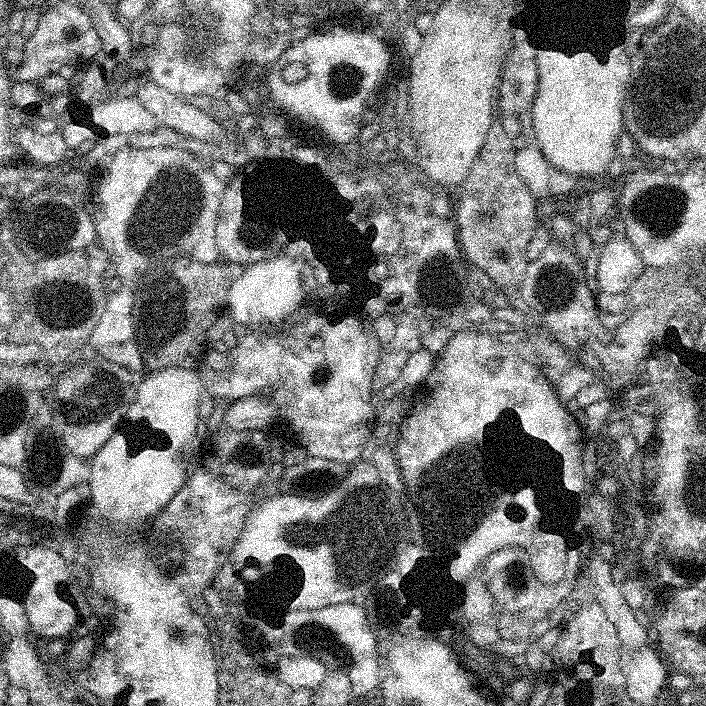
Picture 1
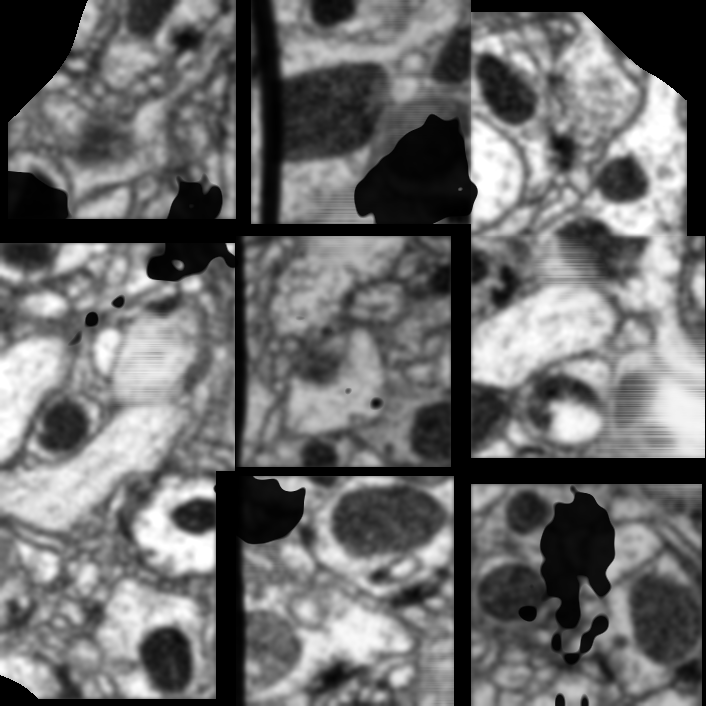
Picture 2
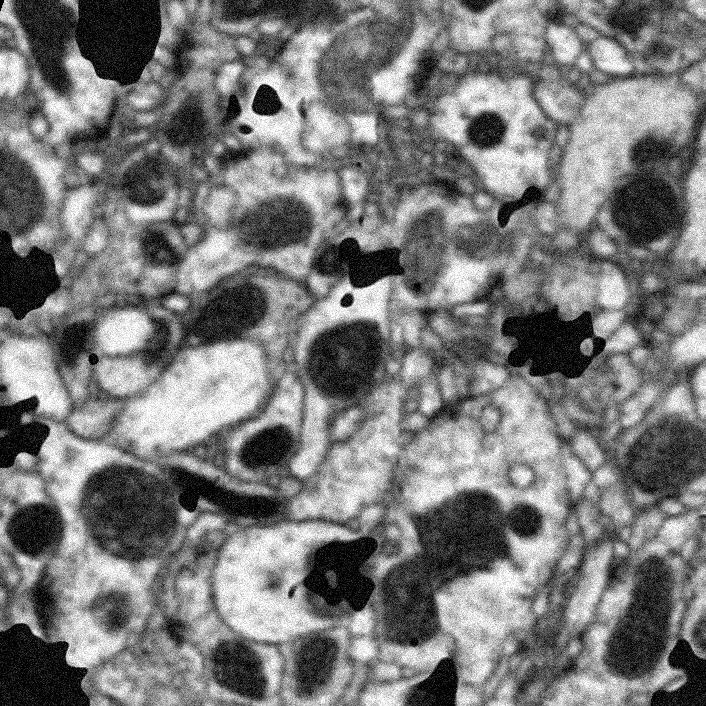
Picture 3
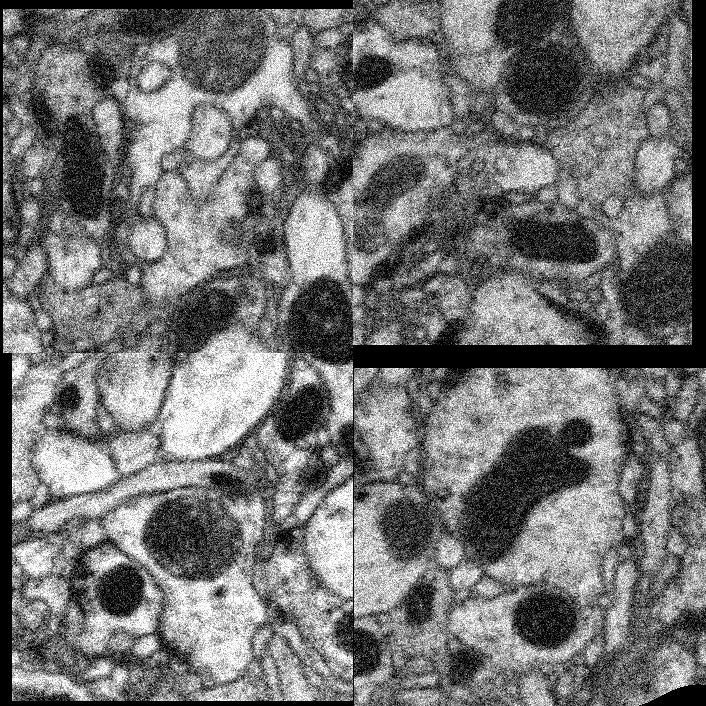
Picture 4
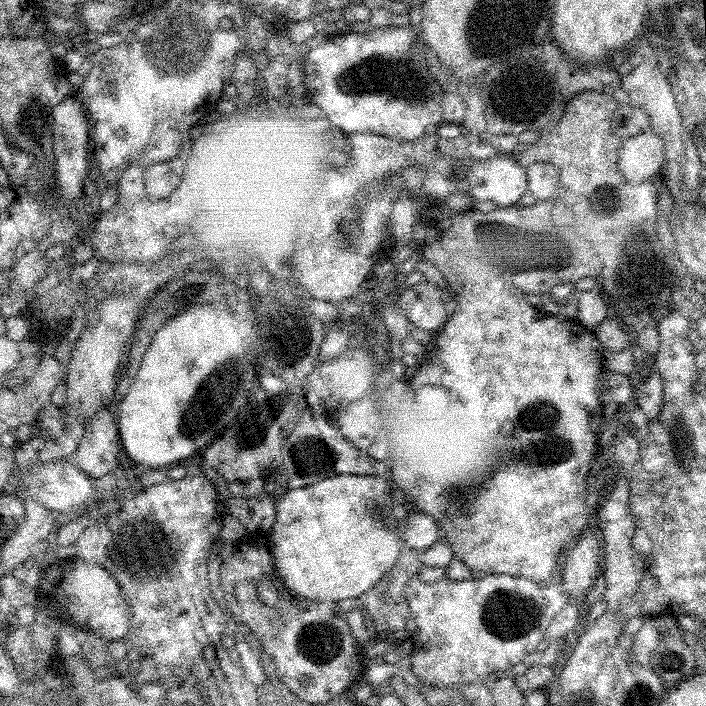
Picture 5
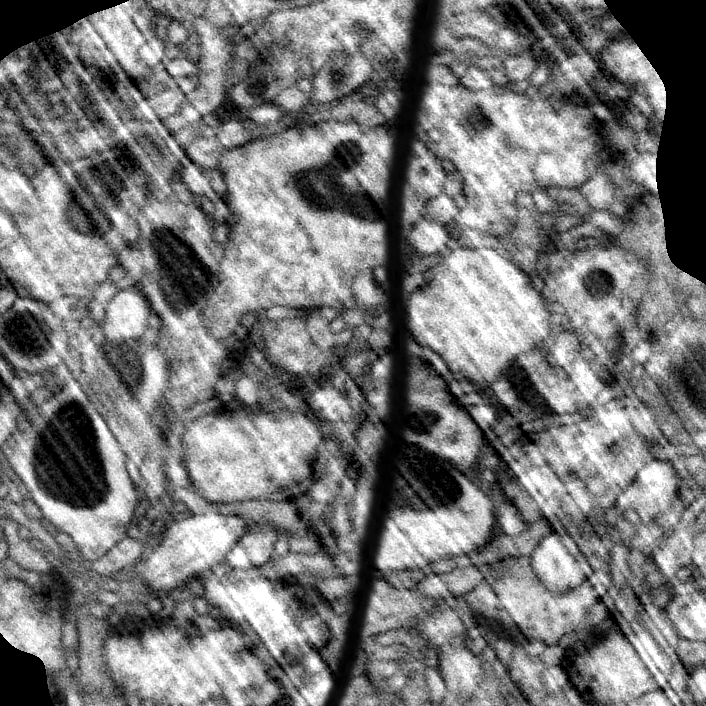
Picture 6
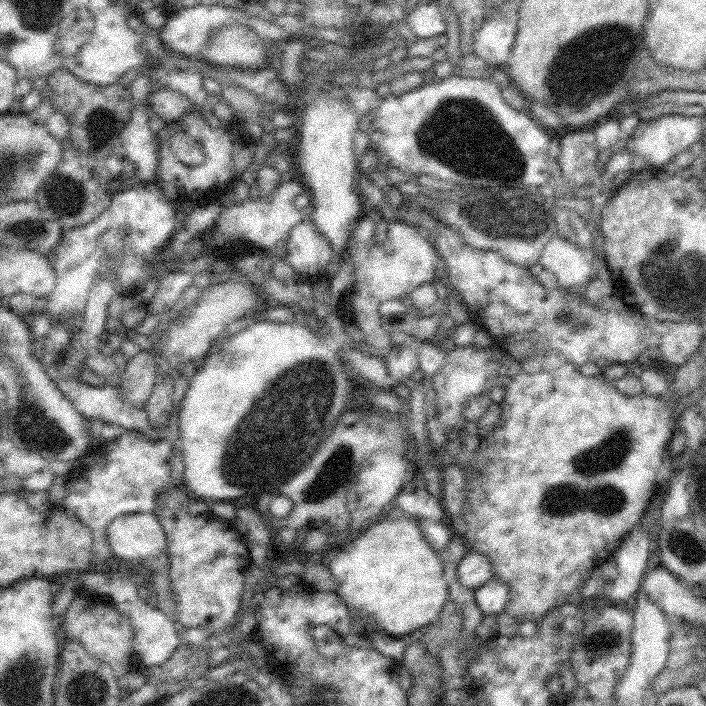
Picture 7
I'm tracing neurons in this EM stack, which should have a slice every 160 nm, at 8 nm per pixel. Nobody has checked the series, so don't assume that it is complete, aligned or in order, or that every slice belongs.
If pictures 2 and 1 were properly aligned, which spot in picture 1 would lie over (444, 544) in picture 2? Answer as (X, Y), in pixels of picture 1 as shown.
(107, 232)

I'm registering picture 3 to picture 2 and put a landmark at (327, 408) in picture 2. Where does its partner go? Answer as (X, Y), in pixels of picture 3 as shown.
(341, 312)

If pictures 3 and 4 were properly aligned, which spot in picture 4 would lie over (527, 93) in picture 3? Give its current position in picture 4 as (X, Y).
(385, 21)

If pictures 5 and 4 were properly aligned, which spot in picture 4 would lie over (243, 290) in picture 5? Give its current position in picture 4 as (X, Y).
(282, 294)

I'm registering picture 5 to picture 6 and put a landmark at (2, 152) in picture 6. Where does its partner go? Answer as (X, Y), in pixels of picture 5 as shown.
(698, 152)

